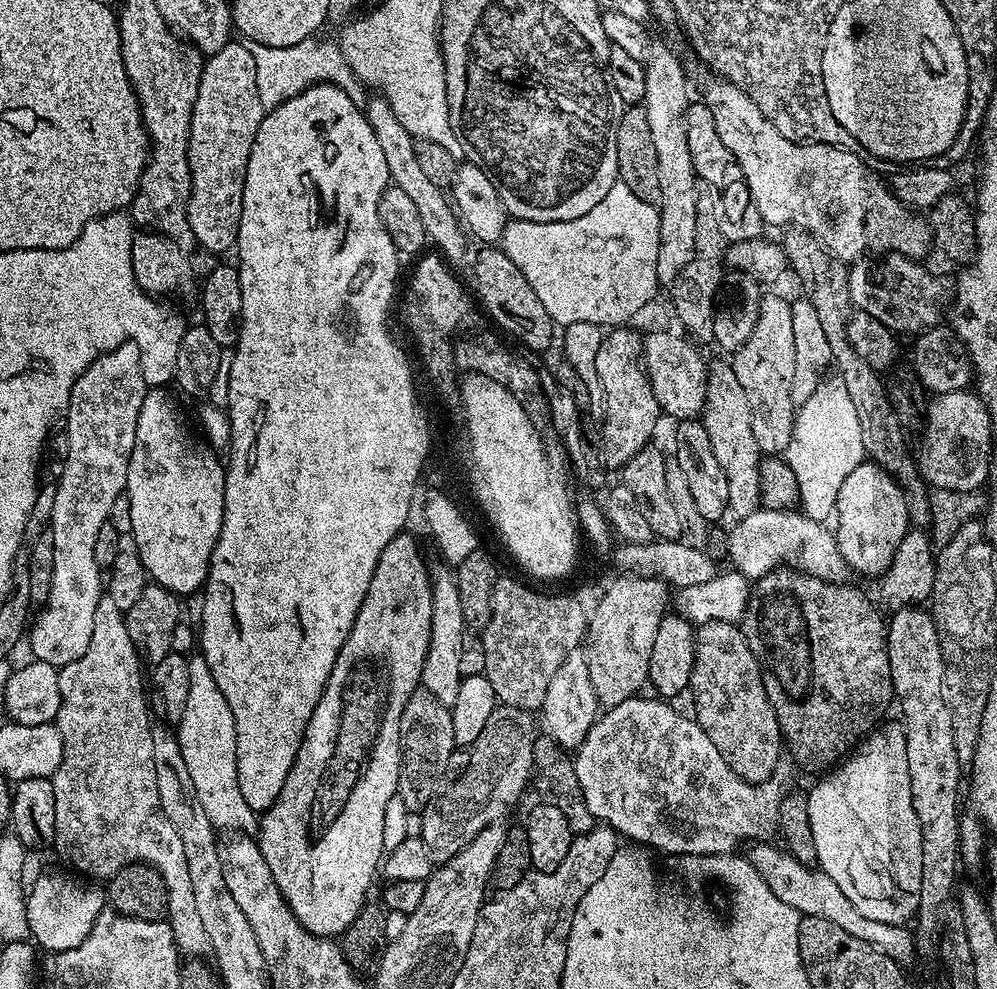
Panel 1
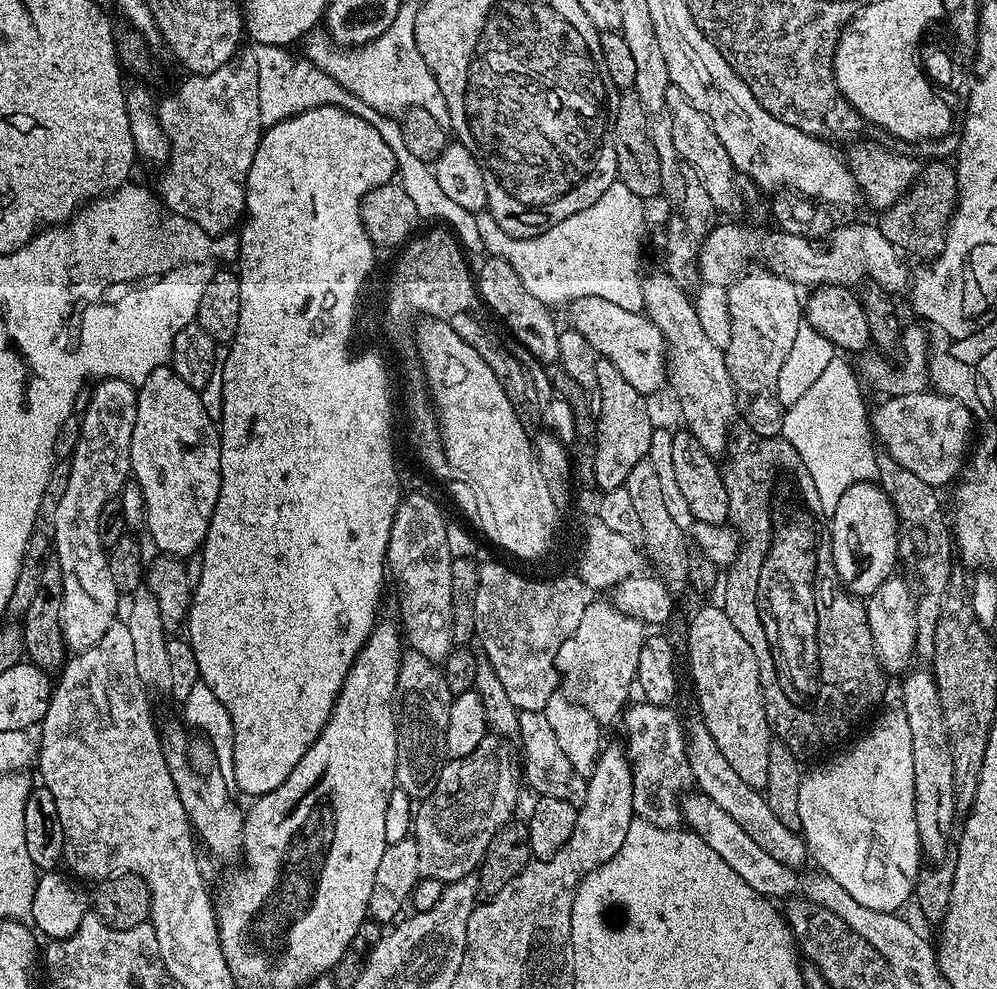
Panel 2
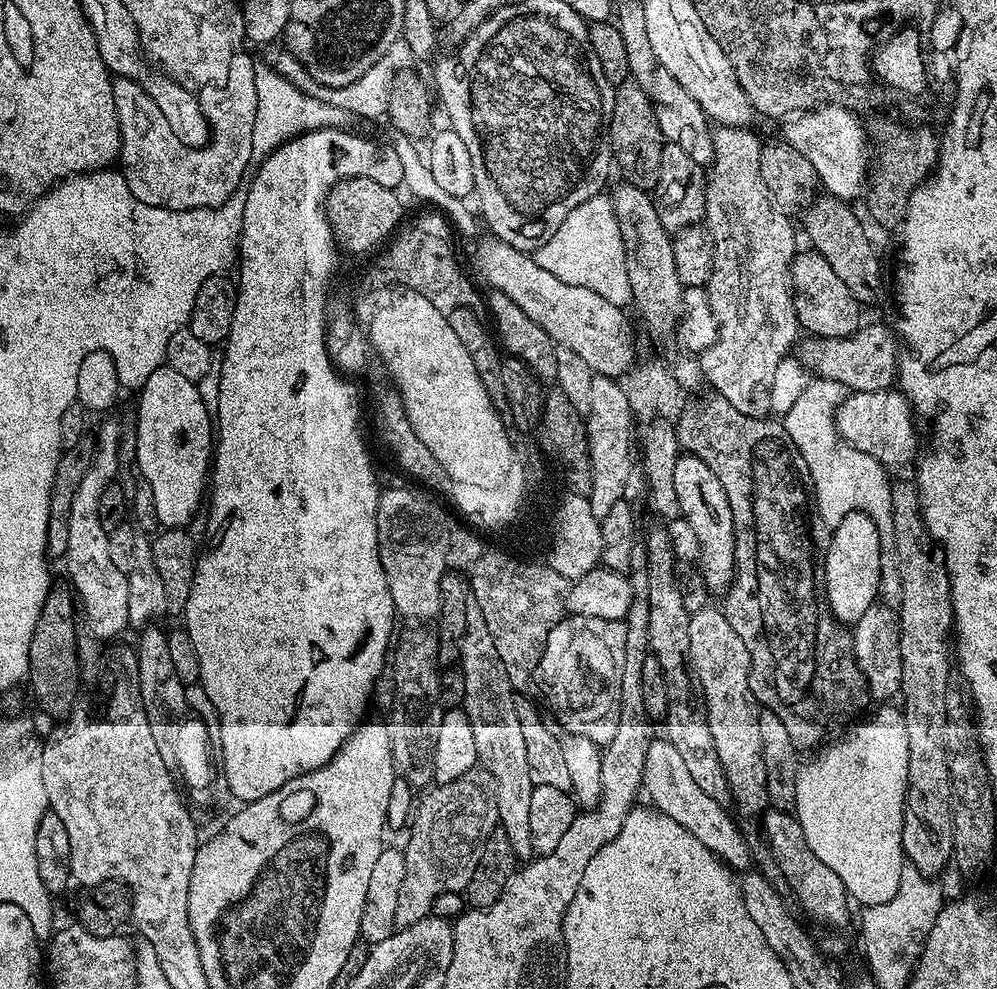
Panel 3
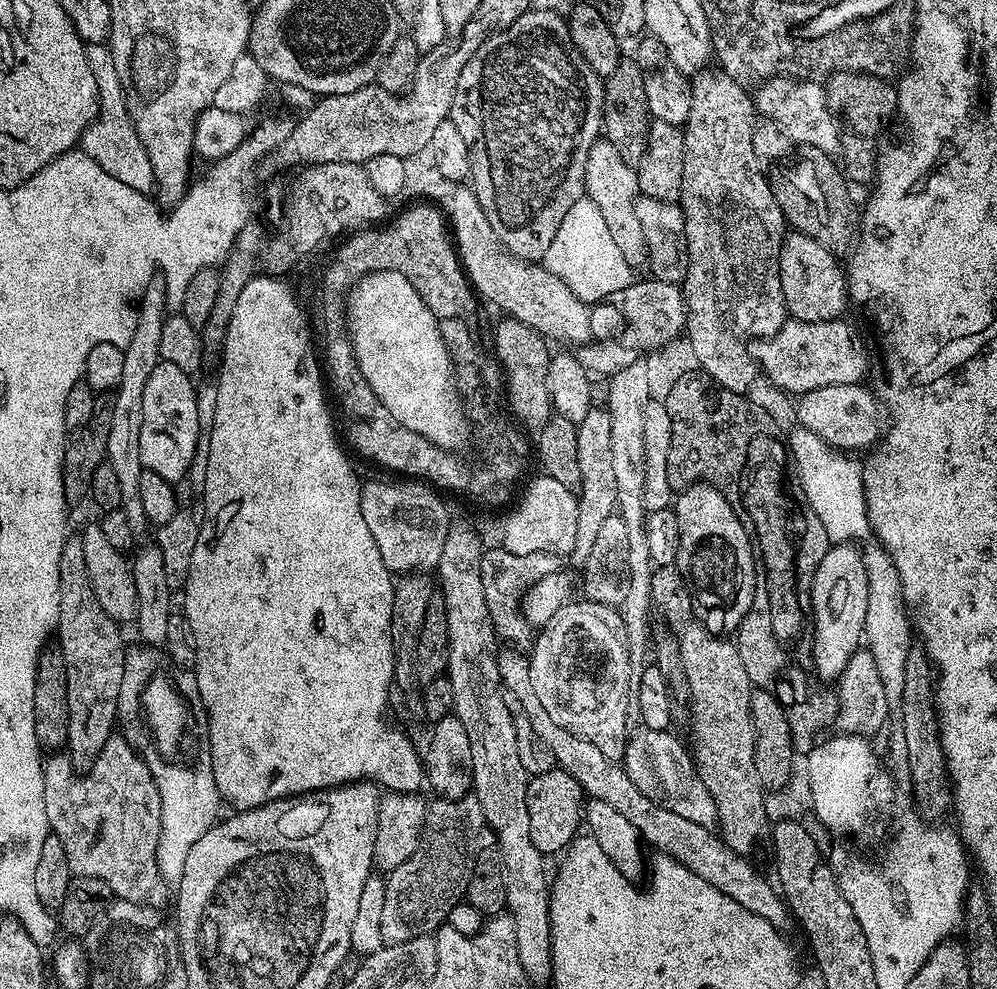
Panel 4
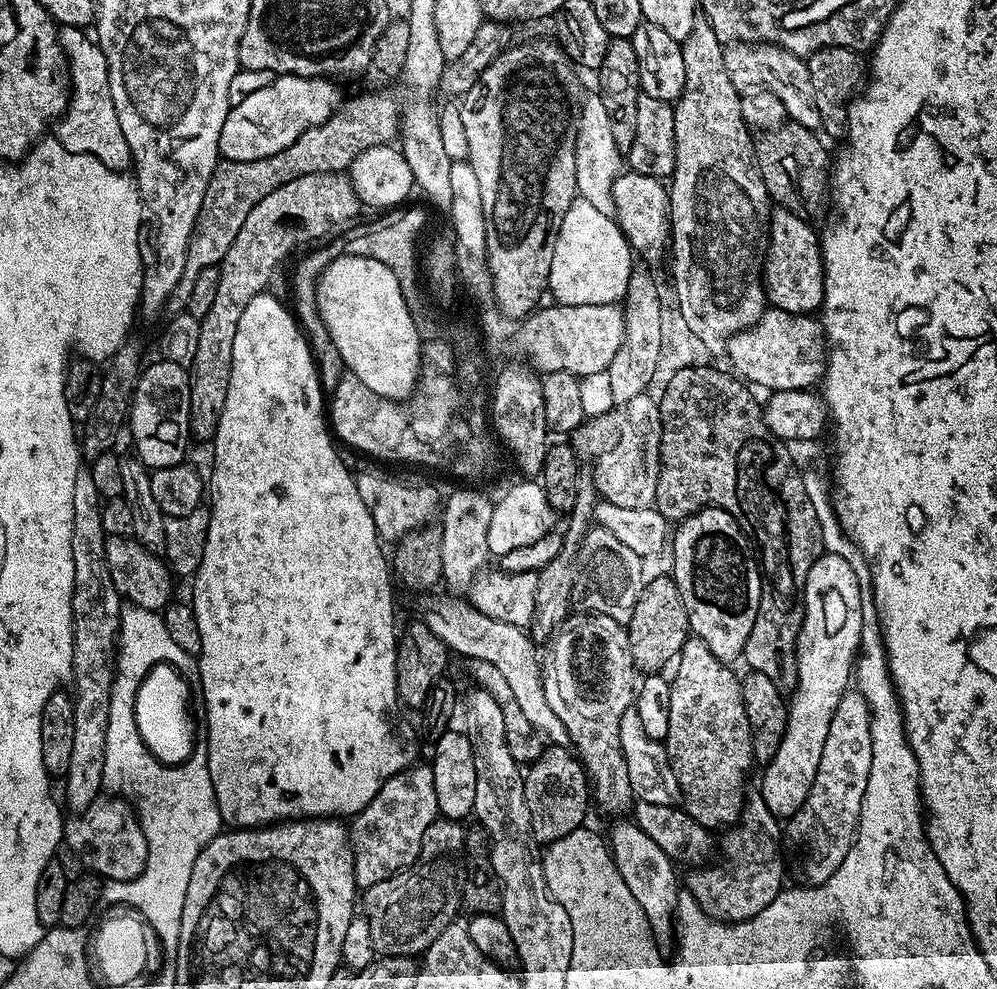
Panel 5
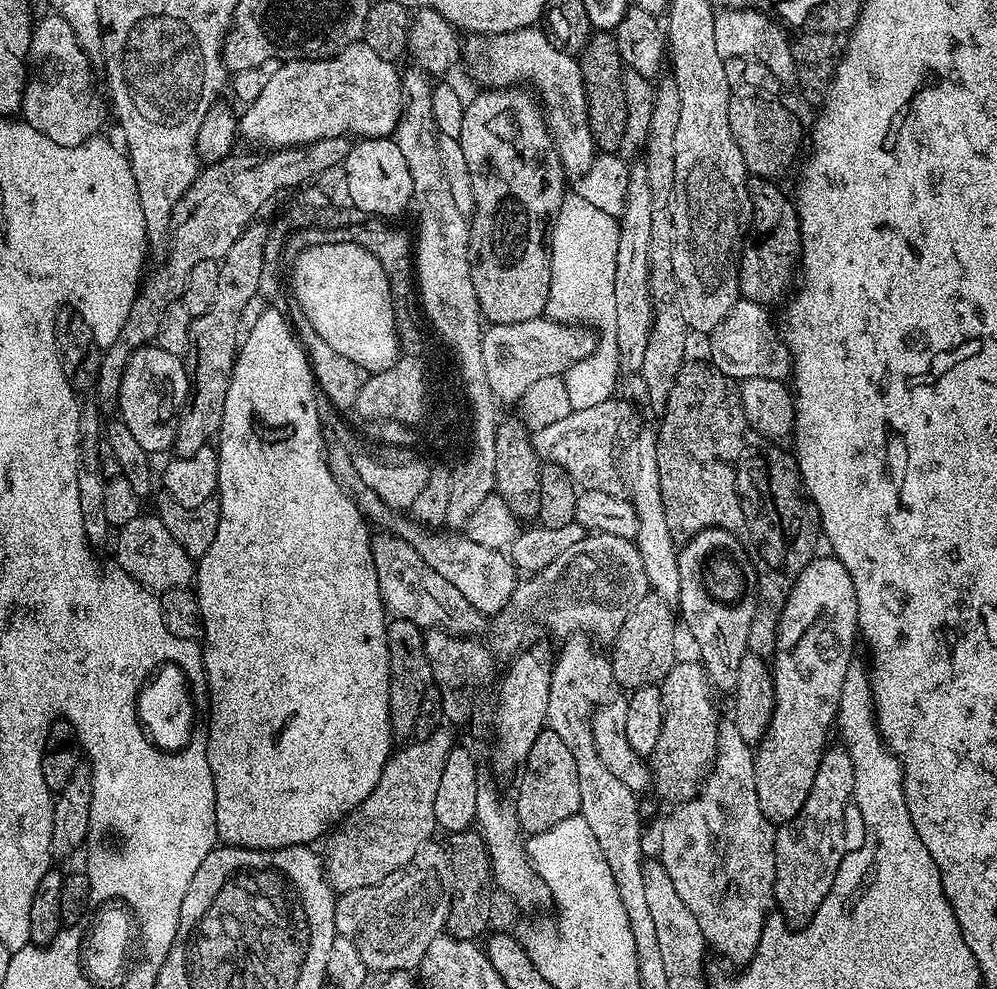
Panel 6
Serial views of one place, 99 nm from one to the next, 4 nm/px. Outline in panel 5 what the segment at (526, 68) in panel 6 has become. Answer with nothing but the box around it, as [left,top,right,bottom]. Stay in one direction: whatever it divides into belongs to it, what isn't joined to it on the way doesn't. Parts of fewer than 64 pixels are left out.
[574,91,626,216]

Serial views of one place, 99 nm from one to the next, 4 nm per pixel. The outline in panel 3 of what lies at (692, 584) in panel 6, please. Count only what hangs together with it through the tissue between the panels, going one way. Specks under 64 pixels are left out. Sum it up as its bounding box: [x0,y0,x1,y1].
[674,454,738,593]

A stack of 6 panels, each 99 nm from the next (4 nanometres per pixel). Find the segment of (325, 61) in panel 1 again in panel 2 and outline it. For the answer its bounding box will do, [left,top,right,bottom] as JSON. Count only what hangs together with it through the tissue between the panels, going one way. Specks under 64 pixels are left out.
[250,43,484,254]

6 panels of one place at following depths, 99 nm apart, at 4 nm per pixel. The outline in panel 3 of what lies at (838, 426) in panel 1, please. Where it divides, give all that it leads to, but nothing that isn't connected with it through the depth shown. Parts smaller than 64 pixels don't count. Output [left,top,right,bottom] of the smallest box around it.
[782,379,900,602]

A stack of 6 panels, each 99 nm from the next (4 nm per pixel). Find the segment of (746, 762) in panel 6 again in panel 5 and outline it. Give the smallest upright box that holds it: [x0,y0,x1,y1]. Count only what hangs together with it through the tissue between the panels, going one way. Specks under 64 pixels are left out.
[686,790,785,922]

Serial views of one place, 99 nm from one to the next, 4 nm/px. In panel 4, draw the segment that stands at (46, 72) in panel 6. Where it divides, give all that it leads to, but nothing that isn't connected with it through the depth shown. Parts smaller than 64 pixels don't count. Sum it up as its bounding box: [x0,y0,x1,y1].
[78,43,156,193]

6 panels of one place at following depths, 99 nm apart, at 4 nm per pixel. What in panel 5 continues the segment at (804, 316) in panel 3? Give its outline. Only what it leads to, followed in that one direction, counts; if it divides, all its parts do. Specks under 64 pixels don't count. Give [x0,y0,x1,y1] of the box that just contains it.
[764,206,824,316]

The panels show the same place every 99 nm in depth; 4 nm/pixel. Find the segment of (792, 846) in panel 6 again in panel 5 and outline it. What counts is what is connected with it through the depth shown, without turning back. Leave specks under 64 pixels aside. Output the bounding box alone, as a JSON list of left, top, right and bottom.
[786,690,872,886]

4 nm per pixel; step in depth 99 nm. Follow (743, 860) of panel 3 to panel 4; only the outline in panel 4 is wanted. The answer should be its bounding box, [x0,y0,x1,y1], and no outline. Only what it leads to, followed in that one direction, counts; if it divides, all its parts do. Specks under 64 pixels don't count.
[622,726,716,829]

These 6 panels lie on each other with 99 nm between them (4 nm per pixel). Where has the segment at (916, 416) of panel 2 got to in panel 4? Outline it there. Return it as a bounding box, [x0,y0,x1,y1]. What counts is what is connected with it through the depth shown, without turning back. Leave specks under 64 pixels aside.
[796,383,886,453]

